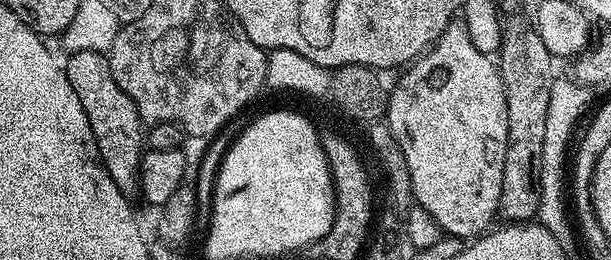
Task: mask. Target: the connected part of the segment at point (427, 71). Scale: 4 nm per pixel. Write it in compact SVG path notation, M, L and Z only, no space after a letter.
M452 22L441 33L438 40L418 60L414 61L403 74L404 76L396 82L395 89L390 89L387 97L385 123L387 129L390 130L393 138L399 144L399 149L405 154L405 166L409 170L409 182L411 183L414 203L420 208L429 210L429 214L433 216L433 222L437 222L440 233L460 238L478 237L492 227L491 219L496 219L499 211L501 174L505 170L505 146L509 138L509 110L505 110L505 86L501 82L499 65L488 53L477 50L477 46L473 46L473 38L469 38L469 30L462 22Z

